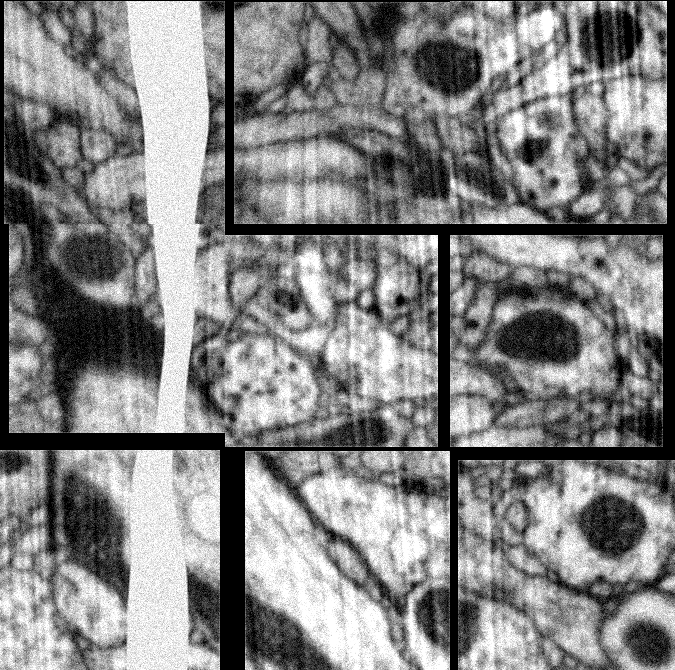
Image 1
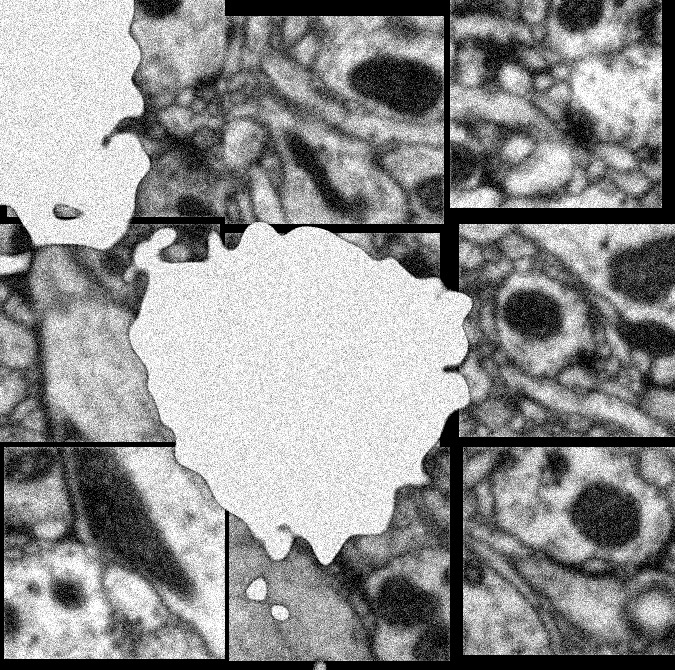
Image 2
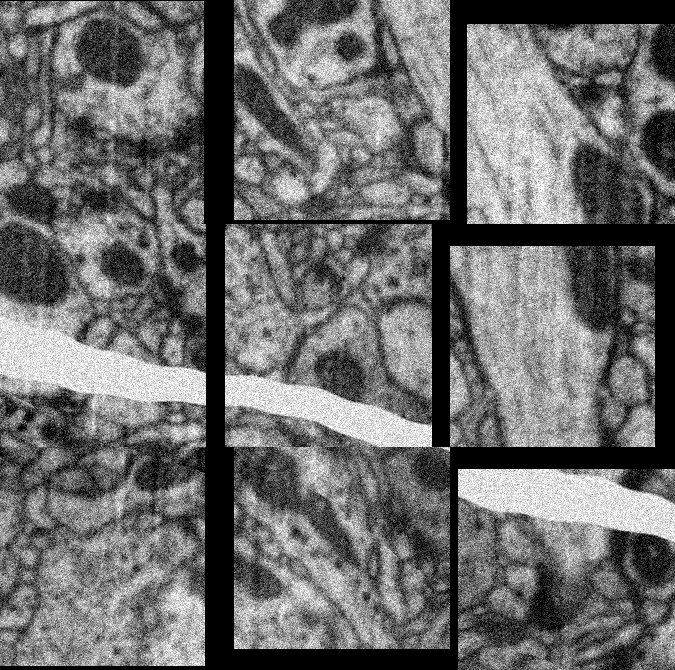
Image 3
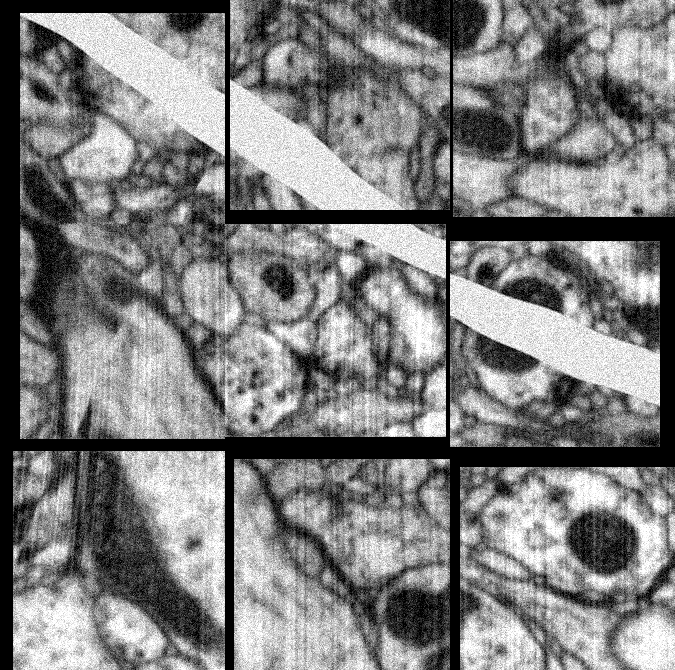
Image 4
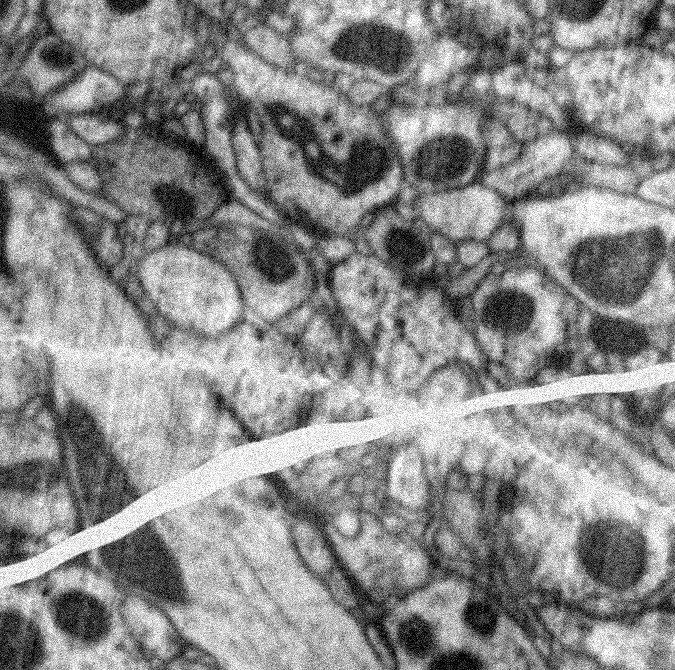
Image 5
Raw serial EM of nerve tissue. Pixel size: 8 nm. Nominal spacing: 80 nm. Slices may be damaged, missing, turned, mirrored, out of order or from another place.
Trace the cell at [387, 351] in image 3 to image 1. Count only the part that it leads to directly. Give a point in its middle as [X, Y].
[222, 285]

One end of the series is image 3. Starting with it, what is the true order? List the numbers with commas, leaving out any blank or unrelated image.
3, 5, 2, 4, 1

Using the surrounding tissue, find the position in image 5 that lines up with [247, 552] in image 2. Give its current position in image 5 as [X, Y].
[263, 585]

